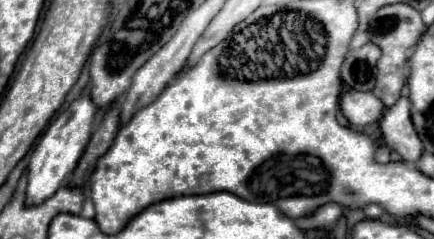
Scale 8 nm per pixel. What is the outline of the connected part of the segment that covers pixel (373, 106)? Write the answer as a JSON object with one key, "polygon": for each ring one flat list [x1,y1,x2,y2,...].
{"polygon":[[348,89,340,99,340,109,352,127,364,129,382,117,384,103,370,91]]}

